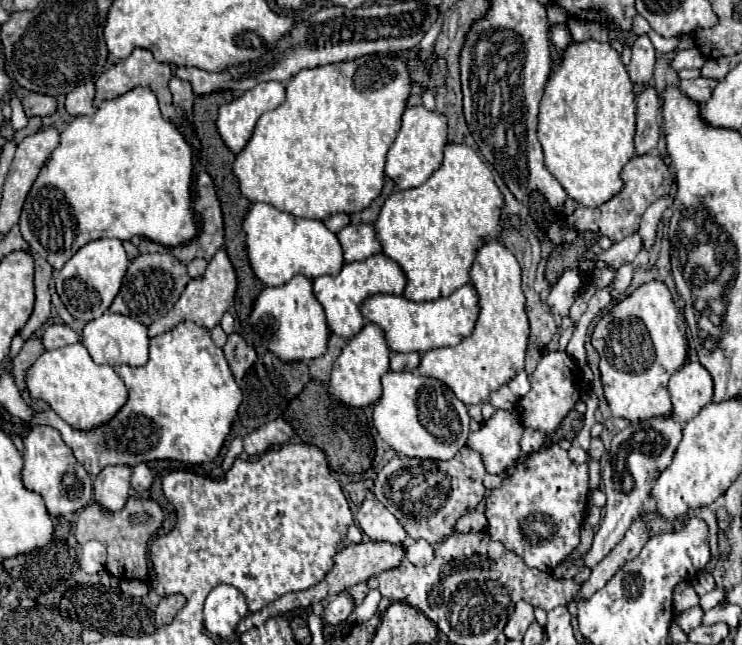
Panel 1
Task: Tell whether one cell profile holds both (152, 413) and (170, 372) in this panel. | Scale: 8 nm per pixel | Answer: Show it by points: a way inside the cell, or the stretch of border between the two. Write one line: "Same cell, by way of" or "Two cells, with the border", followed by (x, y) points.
Same cell, by way of (152, 410)

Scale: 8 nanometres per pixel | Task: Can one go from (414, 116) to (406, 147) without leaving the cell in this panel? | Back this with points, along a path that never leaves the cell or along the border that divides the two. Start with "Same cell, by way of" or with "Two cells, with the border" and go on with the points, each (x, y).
Same cell, by way of (406, 129), (412, 142)

